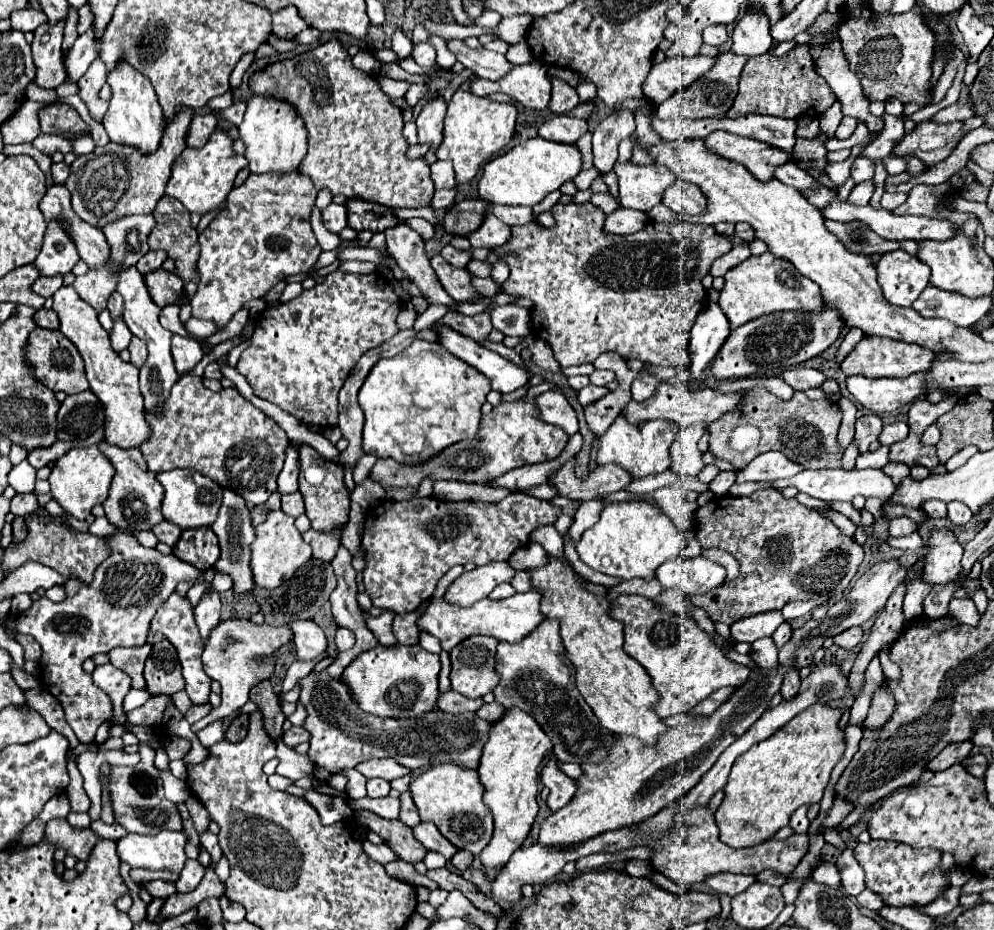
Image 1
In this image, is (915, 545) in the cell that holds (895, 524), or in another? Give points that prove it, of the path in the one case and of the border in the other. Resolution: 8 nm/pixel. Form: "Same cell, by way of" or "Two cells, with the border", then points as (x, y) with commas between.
Two cells, with the border (890, 535), (891, 537), (898, 538), (911, 535), (912, 533), (918, 531)

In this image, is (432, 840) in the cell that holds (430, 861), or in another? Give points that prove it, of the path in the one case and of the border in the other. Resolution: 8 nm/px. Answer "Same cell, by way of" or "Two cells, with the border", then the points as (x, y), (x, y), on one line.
Two cells, with the border (428, 851), (436, 851), (437, 853), (443, 855), (443, 857), (445, 857), (446, 860), (448, 860)

